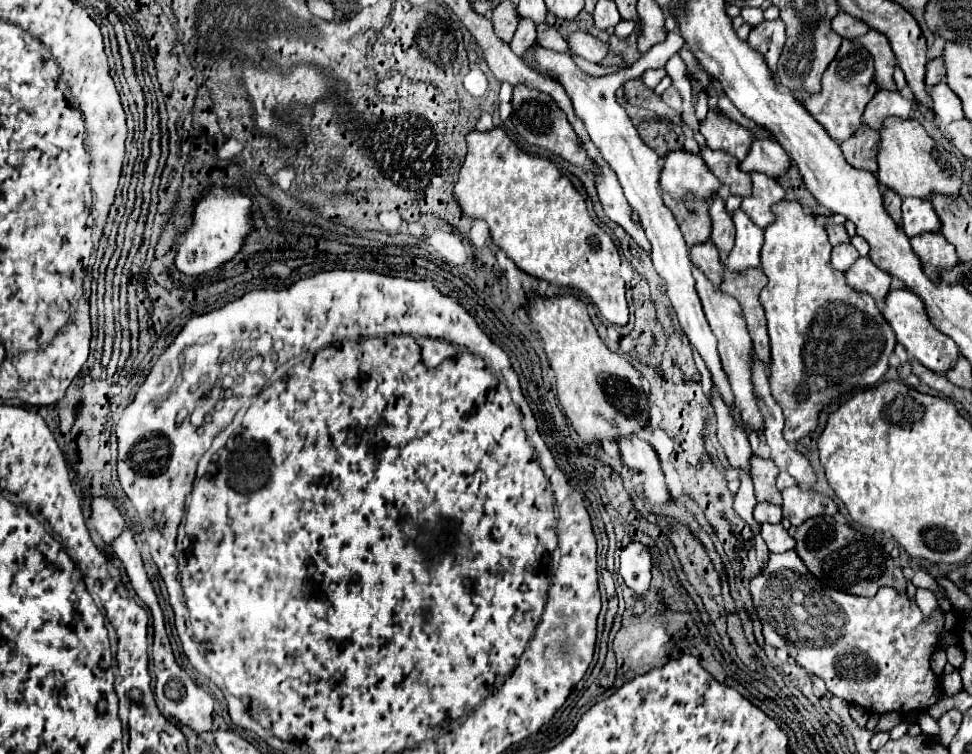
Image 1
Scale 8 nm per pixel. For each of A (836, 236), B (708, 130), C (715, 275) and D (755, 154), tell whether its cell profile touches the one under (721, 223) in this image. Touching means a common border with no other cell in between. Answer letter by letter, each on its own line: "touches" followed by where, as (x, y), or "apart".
A: apart
B: apart
C: touches (716, 248)
D: apart

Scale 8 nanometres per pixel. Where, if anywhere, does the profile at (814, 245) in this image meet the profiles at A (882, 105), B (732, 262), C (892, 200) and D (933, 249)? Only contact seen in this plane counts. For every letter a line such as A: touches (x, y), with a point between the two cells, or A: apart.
A: apart
B: touches (761, 247)
C: apart
D: apart

